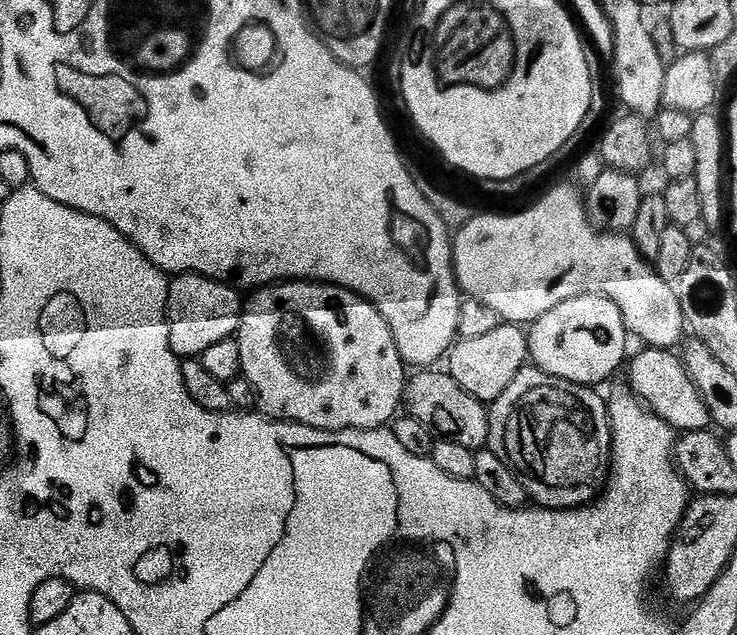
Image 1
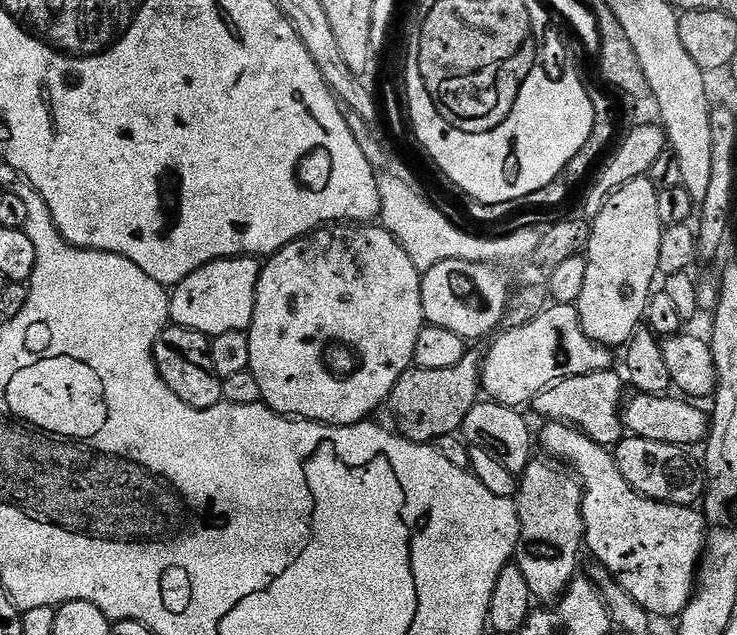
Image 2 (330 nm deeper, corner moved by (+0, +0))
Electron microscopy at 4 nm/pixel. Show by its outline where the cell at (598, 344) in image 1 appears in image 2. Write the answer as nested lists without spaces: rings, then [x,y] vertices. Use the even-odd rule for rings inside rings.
[[[639,176],[637,180],[626,182],[626,186],[619,188],[606,202],[606,206],[602,206],[602,210],[591,221],[591,226],[592,233],[590,234],[588,247],[586,249],[586,259],[588,262],[586,283],[582,286],[582,294],[577,298],[575,306],[580,315],[582,330],[586,330],[586,334],[589,338],[594,342],[604,345],[605,348],[616,350],[621,346],[627,345],[632,335],[636,333],[636,329],[641,327],[642,321],[645,319],[648,311],[648,301],[652,299],[652,293],[654,291],[654,285],[652,285],[652,283],[658,280],[658,245],[662,242],[662,234],[666,226],[658,218],[658,192],[656,187],[648,181],[647,176]]]

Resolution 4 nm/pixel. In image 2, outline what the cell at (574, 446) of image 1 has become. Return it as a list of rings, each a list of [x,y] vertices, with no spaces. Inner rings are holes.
[[[548,422],[543,425],[544,433],[539,433],[538,444],[545,448],[547,455],[553,461],[567,466],[578,477],[584,489],[582,502],[582,518],[584,519],[584,543],[587,551],[596,555],[595,563],[601,568],[607,568],[613,577],[641,604],[649,616],[679,617],[684,607],[692,601],[692,593],[698,583],[698,569],[704,555],[706,543],[706,521],[703,511],[695,507],[683,508],[677,504],[664,504],[660,500],[648,500],[638,494],[622,478],[616,465],[615,455],[609,449],[594,442],[579,428],[570,424]]]

